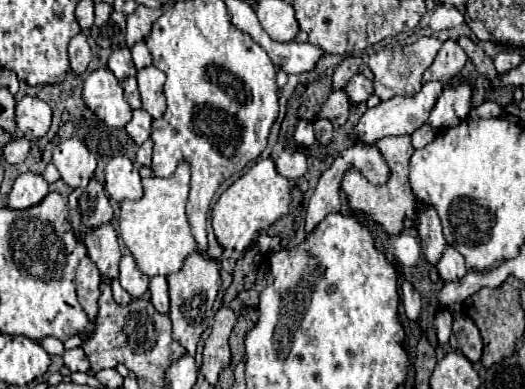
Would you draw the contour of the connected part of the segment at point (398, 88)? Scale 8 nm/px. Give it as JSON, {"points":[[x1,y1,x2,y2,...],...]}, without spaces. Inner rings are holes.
{"points":[[419,38,417,42,409,46,395,46,393,50,383,50,377,54,371,54,367,64,371,72,375,74,373,78,373,92,381,100,389,100,393,96,413,96,417,90,421,90,421,76,423,72,433,64,441,44,437,38]]}

